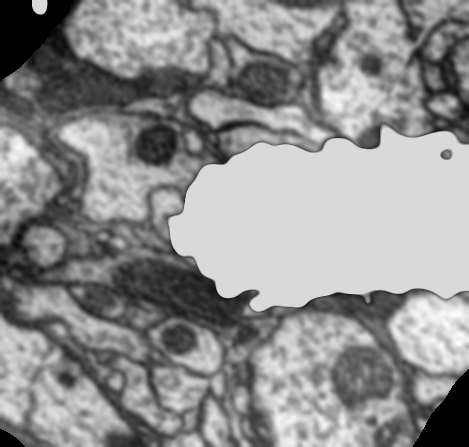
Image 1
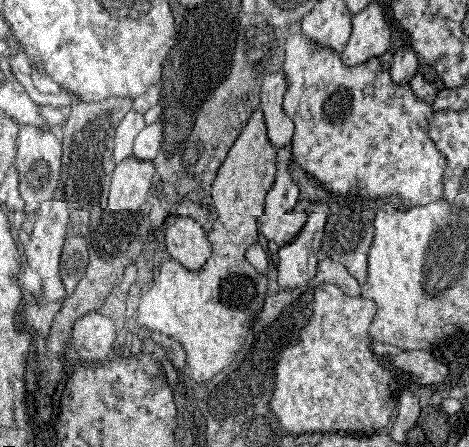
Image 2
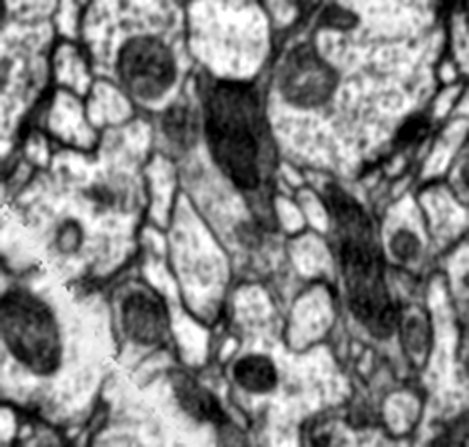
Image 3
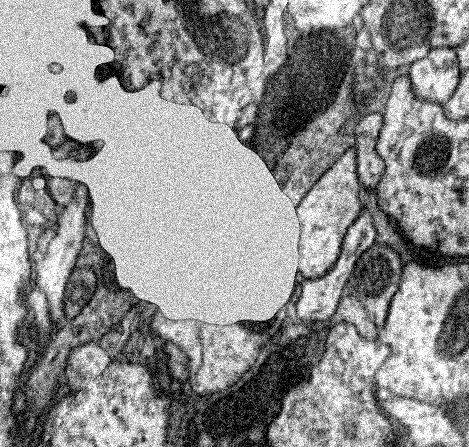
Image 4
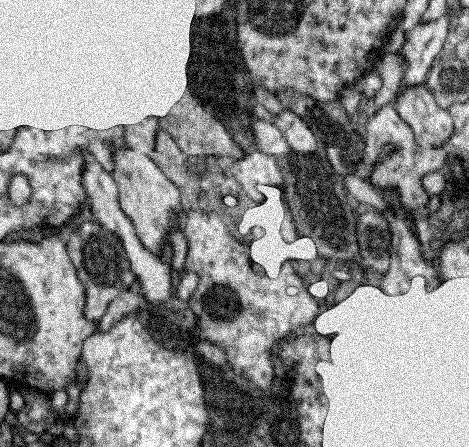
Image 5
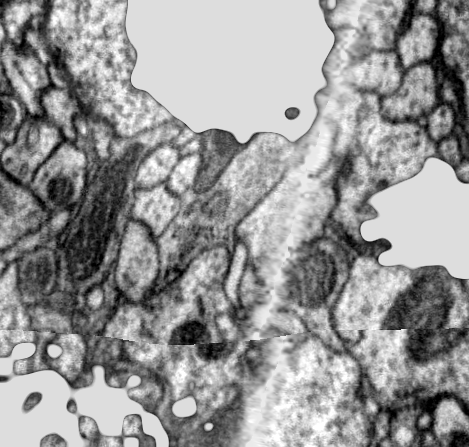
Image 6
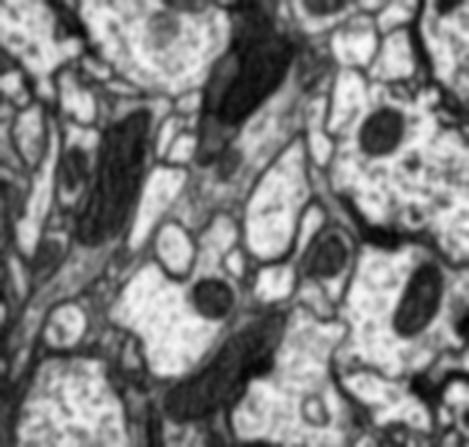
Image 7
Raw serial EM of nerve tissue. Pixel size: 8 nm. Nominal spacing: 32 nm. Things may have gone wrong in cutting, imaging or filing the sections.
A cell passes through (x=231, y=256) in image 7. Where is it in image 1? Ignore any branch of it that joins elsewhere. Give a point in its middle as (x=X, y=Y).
(x=195, y=143)

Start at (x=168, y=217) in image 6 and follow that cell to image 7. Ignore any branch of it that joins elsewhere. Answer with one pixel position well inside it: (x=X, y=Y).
(x=163, y=185)

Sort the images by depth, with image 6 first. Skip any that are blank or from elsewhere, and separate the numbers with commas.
6, 5, 3, 1, 2, 4, 7

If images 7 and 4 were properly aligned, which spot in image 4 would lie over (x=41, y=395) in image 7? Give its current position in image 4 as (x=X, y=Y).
(x=79, y=405)

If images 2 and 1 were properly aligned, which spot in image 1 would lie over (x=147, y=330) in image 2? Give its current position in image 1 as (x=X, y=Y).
(x=74, y=200)

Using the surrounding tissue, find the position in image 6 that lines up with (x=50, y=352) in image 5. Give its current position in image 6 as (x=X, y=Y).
(x=392, y=374)

